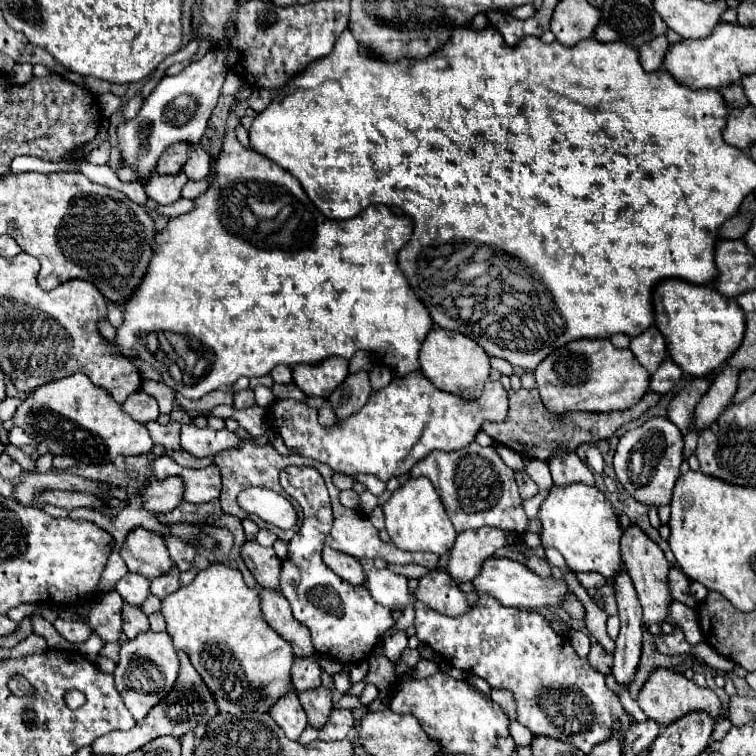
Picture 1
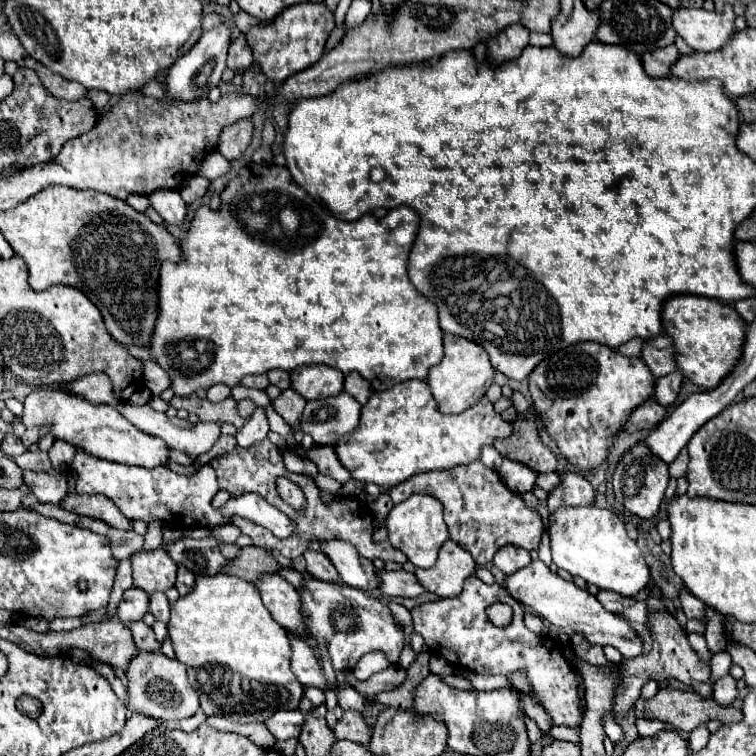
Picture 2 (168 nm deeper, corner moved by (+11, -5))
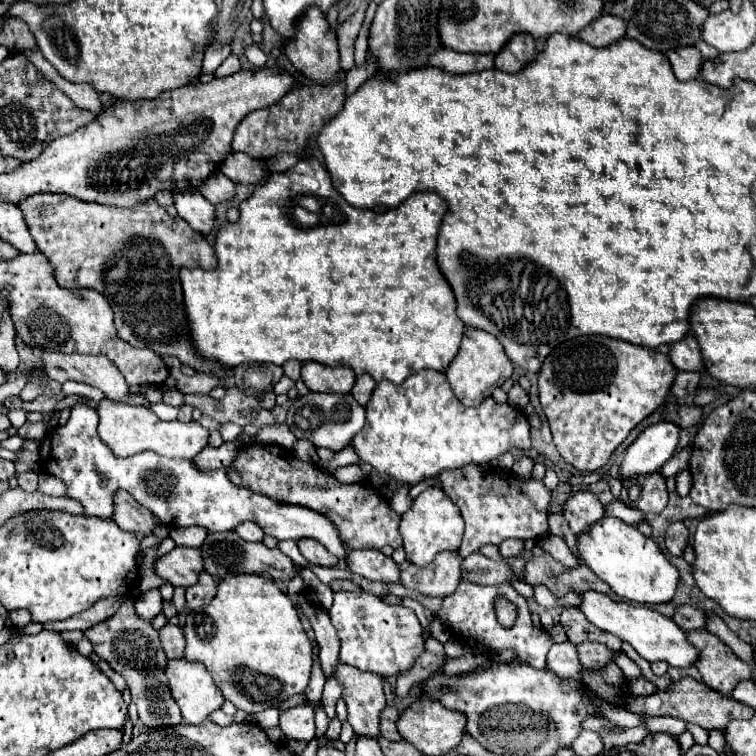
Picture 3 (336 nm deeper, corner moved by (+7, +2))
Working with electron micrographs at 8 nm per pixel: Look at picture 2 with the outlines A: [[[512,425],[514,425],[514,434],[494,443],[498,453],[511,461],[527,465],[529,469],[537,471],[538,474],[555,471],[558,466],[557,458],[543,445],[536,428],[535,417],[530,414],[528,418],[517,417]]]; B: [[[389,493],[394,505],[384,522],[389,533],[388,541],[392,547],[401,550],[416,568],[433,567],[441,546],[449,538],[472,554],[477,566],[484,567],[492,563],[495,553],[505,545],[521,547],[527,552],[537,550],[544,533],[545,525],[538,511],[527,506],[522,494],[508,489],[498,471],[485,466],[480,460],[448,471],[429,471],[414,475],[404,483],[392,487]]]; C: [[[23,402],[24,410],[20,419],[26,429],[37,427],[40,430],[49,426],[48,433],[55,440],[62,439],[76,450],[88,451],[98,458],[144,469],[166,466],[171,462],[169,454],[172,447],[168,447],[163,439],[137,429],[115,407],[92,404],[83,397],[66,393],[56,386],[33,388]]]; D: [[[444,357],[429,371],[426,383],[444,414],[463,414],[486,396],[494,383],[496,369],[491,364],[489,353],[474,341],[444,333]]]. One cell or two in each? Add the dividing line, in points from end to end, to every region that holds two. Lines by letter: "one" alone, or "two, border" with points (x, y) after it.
A: one
B: two, border (394, 504), (416, 492), (434, 496), (443, 507), (443, 519), (450, 537)
C: one
D: one

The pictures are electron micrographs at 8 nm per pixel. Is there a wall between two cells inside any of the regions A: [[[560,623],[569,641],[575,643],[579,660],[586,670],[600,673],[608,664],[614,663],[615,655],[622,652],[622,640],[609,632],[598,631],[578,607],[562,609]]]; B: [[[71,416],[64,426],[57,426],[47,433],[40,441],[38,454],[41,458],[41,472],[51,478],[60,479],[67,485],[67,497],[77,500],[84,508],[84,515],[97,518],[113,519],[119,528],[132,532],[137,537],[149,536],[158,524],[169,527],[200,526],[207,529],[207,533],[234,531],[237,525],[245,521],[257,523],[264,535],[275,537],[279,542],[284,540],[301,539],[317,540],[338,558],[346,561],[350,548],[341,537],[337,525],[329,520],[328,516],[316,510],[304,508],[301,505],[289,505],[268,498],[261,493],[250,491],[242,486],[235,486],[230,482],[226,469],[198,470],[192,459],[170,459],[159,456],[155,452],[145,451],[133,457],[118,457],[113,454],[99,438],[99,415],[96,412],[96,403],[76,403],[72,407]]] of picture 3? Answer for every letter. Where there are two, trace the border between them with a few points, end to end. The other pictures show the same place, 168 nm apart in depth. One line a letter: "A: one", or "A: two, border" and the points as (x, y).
A: two, border (576, 645), (592, 640), (618, 652)
B: two, border (110, 518), (113, 510), (112, 497), (117, 490), (123, 489), (148, 509), (160, 523)

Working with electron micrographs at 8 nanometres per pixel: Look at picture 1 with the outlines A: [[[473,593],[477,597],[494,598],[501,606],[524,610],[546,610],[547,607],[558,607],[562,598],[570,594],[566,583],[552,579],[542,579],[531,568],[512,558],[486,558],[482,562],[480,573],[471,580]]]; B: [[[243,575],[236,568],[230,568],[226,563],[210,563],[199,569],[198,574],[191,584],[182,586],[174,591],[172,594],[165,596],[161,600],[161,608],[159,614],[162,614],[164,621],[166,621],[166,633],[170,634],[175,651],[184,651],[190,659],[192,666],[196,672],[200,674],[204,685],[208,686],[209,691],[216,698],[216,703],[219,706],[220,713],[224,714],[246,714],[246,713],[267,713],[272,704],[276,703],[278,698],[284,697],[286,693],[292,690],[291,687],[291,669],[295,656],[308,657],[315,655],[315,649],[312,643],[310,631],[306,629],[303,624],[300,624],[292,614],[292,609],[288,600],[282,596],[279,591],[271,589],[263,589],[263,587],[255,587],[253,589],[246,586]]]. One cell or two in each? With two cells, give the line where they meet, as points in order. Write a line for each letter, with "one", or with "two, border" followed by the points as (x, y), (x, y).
A: one
B: two, border (258, 587), (260, 610), (263, 619), (289, 644), (295, 655)

